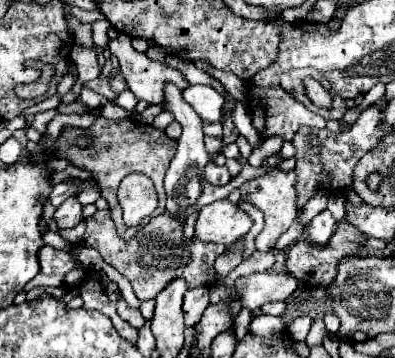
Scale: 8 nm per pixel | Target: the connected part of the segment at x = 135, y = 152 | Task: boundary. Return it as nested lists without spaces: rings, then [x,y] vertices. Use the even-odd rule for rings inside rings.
[[[99,116],[93,126],[89,128],[73,128],[67,126],[61,130],[61,136],[57,138],[57,158],[65,158],[69,160],[73,166],[77,166],[79,170],[87,170],[91,172],[93,180],[97,182],[97,186],[101,188],[101,196],[109,202],[109,210],[111,210],[111,220],[117,226],[117,232],[123,240],[131,240],[137,231],[143,226],[137,227],[125,226],[123,218],[121,218],[121,208],[117,202],[117,186],[119,182],[131,174],[131,172],[143,172],[145,176],[149,176],[155,184],[155,190],[159,198],[159,205],[151,217],[157,216],[165,212],[166,194],[163,192],[163,176],[165,170],[171,162],[171,158],[177,152],[177,140],[169,138],[163,130],[153,128],[151,124],[145,122],[137,122],[137,120],[109,120]],[[81,132],[89,132],[89,136],[93,136],[93,144],[89,144],[89,148],[77,148],[77,144],[73,144],[73,140],[77,140],[77,136],[81,136]]]

